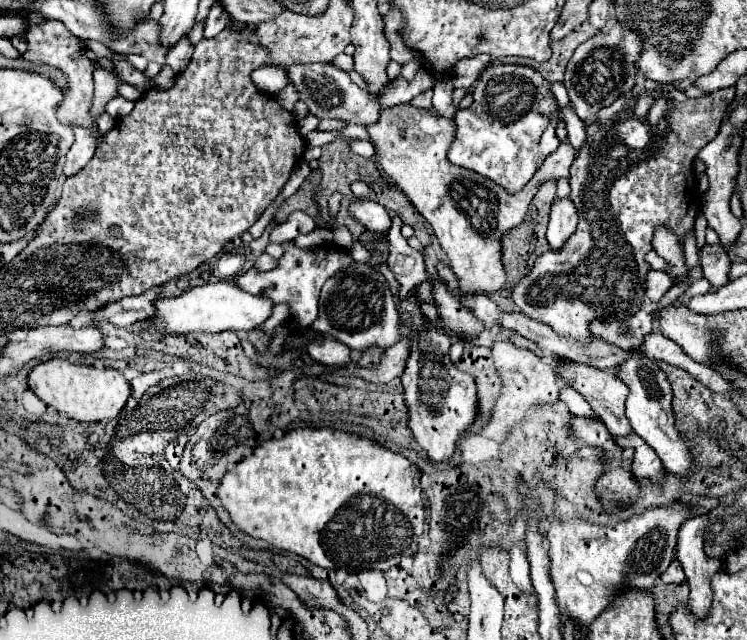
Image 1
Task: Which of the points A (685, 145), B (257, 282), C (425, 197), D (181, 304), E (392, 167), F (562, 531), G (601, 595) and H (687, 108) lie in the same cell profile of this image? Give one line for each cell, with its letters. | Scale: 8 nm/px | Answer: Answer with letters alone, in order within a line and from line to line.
A H
B
C E
D
F G

